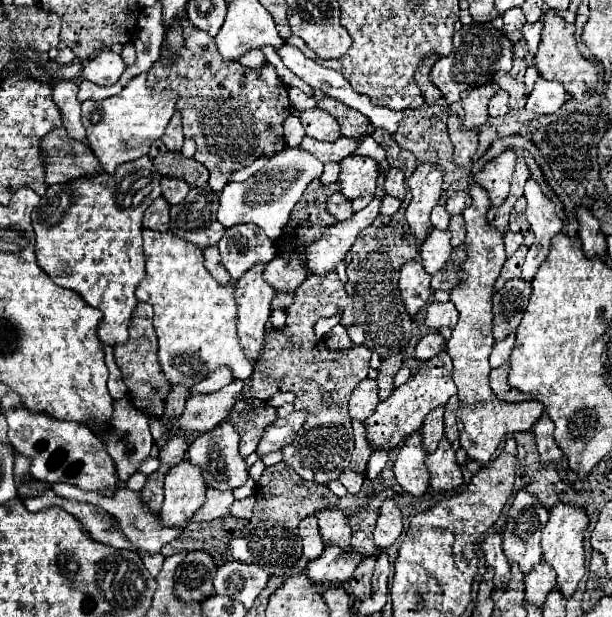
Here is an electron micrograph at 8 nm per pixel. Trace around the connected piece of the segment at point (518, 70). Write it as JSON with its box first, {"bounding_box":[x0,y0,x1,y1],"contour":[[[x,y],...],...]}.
{"bounding_box":[496,57,526,109],"contour":[[[516,57],[514,59],[514,67],[510,73],[500,73],[496,77],[496,83],[510,93],[510,109],[516,109],[524,103],[526,99],[526,85],[524,85],[524,73],[526,73],[526,63],[524,59]]]}

